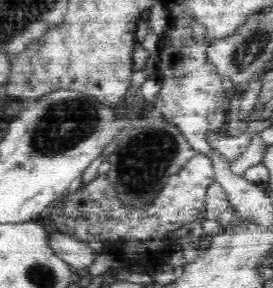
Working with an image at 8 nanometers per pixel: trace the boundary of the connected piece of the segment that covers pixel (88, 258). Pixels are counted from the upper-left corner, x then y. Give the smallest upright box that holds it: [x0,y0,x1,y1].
[49,230,96,269]

